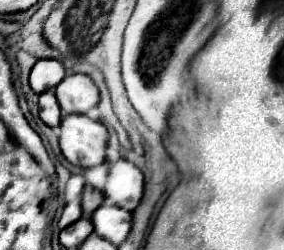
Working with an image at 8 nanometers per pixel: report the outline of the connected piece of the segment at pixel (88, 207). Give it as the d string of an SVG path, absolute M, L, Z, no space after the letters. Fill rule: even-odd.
M86 185L84 193L82 193L82 209L84 209L84 213L92 213L100 203L102 203L102 193L98 189Z

